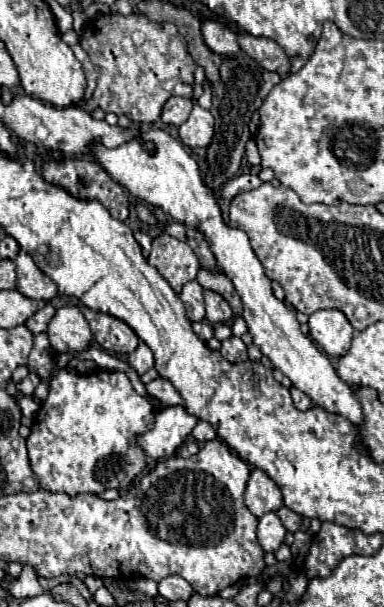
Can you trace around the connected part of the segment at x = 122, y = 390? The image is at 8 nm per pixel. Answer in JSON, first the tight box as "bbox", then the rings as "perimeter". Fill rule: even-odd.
{"bbox":[26,333,160,497],"perimeter":[[[46,333],[34,337],[28,369],[36,375],[48,375],[48,397],[40,405],[42,415],[38,415],[26,437],[30,465],[42,489],[70,497],[76,493],[98,495],[106,489],[124,489],[146,471],[148,455],[138,445],[138,437],[152,429],[154,417],[160,413],[156,397],[138,395],[130,379],[116,371],[98,369],[88,375],[76,375],[62,367],[54,373],[56,353]]]}

